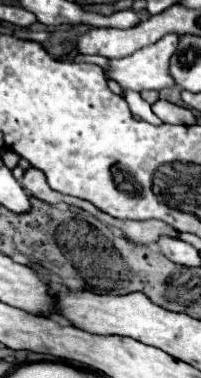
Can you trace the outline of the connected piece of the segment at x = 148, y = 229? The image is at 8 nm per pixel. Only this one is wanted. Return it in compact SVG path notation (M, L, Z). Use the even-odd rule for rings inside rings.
M81 201L79 207L89 211L91 215L95 215L99 221L111 223L113 227L119 227L123 231L123 235L135 243L155 243L161 235L177 237L177 231L163 221L155 221L155 219L151 219L151 221L119 221L107 213L103 213L101 209L95 209L89 201Z

